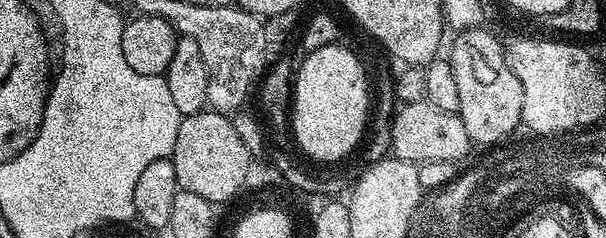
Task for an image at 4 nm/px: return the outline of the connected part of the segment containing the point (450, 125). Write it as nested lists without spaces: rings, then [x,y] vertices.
[[[429,102],[404,103],[398,108],[395,120],[391,123],[391,151],[390,154],[396,159],[404,159],[416,165],[428,163],[429,161],[453,161],[459,163],[463,158],[470,156],[473,151],[473,144],[469,133],[465,129],[465,121],[453,111],[437,109],[437,105]]]

